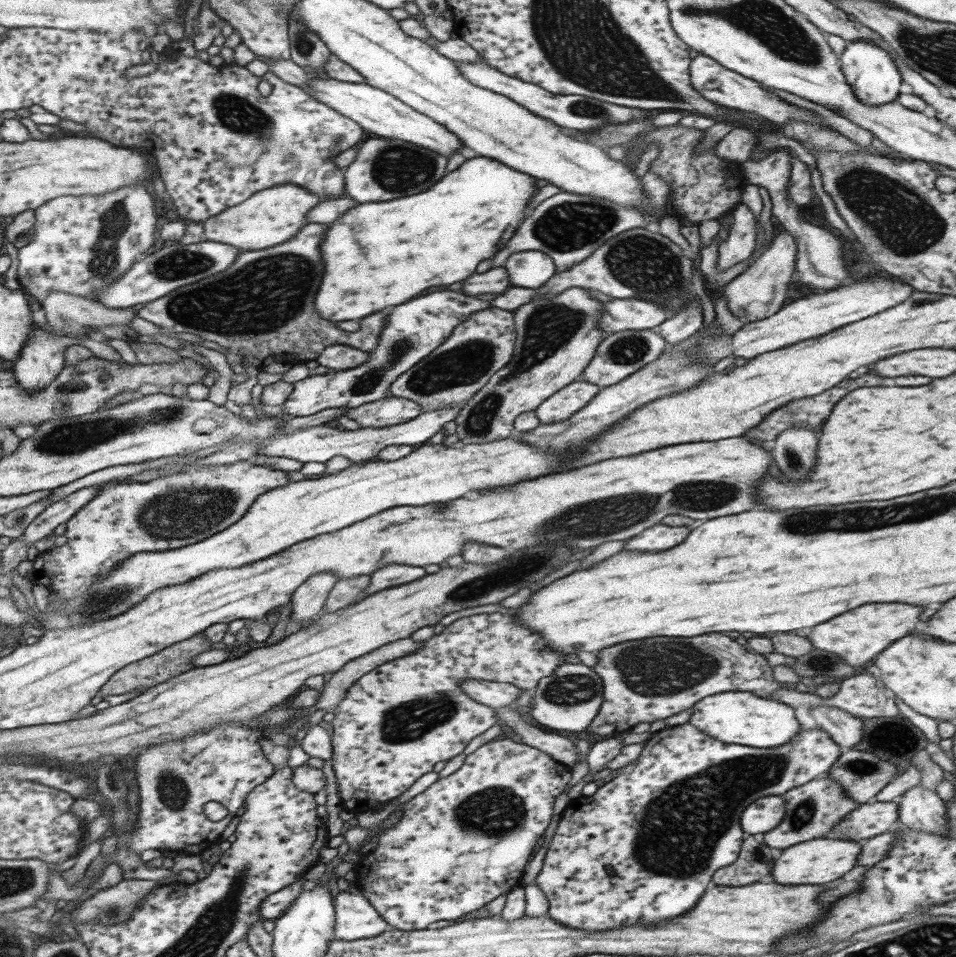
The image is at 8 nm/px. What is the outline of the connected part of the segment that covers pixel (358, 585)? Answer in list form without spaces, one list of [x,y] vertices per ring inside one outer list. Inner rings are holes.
[[[369,575],[339,579],[330,592],[324,612],[335,613],[357,603],[357,597],[369,586]]]

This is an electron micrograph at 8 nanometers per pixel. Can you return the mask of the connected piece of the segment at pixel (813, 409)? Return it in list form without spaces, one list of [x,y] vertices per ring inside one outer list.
[[[863,374],[859,378],[853,378],[853,380],[841,380],[837,386],[821,392],[821,394],[816,394],[815,396],[810,396],[807,398],[793,399],[787,402],[787,404],[782,404],[777,407],[777,410],[773,410],[771,414],[767,414],[755,428],[747,430],[745,432],[745,438],[757,438],[757,440],[775,440],[775,436],[787,428],[805,428],[805,430],[813,430],[815,426],[819,426],[831,412],[833,404],[837,400],[843,398],[843,394],[847,394],[849,390],[855,390],[855,388],[861,388],[861,386],[883,386],[885,380],[879,378],[877,374]]]

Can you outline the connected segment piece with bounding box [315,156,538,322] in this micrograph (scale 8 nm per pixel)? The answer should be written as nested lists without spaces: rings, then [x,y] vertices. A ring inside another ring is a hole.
[[[477,156],[465,159],[459,168],[445,174],[435,182],[433,190],[391,202],[360,203],[329,228],[329,238],[325,238],[325,264],[329,270],[315,300],[317,310],[323,318],[335,322],[359,320],[387,308],[387,304],[403,304],[431,286],[465,280],[481,260],[491,258],[514,235],[516,226],[526,217],[525,206],[537,189],[535,178],[509,170],[491,158]]]

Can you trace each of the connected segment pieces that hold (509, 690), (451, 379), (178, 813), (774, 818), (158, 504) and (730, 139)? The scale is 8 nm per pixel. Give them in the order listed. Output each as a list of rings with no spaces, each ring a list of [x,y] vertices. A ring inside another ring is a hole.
[[[474,678],[462,680],[460,687],[471,700],[492,709],[515,706],[514,700],[522,691],[509,683],[475,680]]]
[[[490,306],[471,313],[427,357],[400,374],[392,382],[389,394],[416,402],[422,412],[460,406],[480,390],[496,370],[510,361],[515,339],[512,311]]]
[[[245,722],[242,726],[240,723],[221,724],[211,730],[202,730],[187,738],[182,738],[181,740],[170,740],[163,744],[152,744],[151,746],[140,749],[135,765],[135,773],[138,781],[138,794],[140,796],[140,810],[138,812],[138,819],[136,820],[135,830],[132,833],[129,833],[126,838],[126,840],[128,840],[128,845],[137,854],[141,854],[141,852],[153,848],[153,850],[159,851],[170,850],[171,852],[186,852],[191,856],[209,849],[210,846],[214,844],[215,840],[218,840],[219,836],[223,834],[223,830],[229,826],[229,822],[239,814],[241,806],[246,804],[249,793],[251,793],[253,789],[256,789],[257,786],[263,785],[264,782],[267,782],[276,773],[277,766],[275,766],[274,762],[270,761],[264,754],[263,739],[261,739],[260,729],[257,727],[245,727],[245,725]],[[213,800],[221,803],[228,810],[228,814],[220,821],[213,822],[209,820],[207,814],[205,814],[205,804],[207,804],[207,802],[213,802]]]
[[[763,796],[751,802],[741,812],[741,830],[747,834],[769,832],[783,818],[783,800],[781,796]]]
[[[250,459],[222,465],[189,465],[185,472],[165,475],[151,482],[106,483],[99,496],[93,498],[82,511],[77,512],[66,523],[65,535],[68,542],[39,554],[35,559],[34,572],[39,576],[38,584],[51,588],[57,596],[51,599],[47,610],[53,610],[53,614],[64,613],[69,599],[82,595],[95,581],[104,579],[121,562],[134,554],[181,549],[223,532],[247,515],[261,494],[289,484],[287,472],[254,464]]]
[[[734,128],[717,142],[714,153],[719,158],[739,164],[749,158],[753,146],[755,146],[755,133],[745,128]]]

